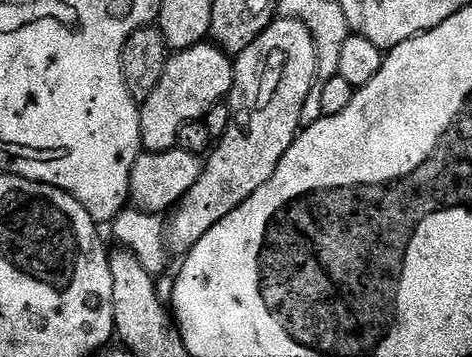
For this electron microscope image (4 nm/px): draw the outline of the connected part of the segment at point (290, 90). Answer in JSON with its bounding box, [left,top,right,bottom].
[168,17,317,256]

